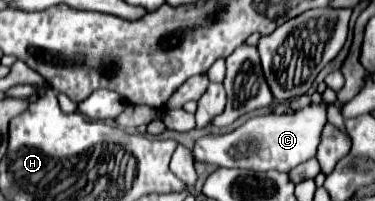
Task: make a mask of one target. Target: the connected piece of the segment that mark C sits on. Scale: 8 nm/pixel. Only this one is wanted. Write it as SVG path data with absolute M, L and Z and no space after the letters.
M327 103L307 105L297 113L257 115L225 135L207 135L195 141L195 159L215 167L235 167L249 171L291 171L315 157L323 127L327 125Z

